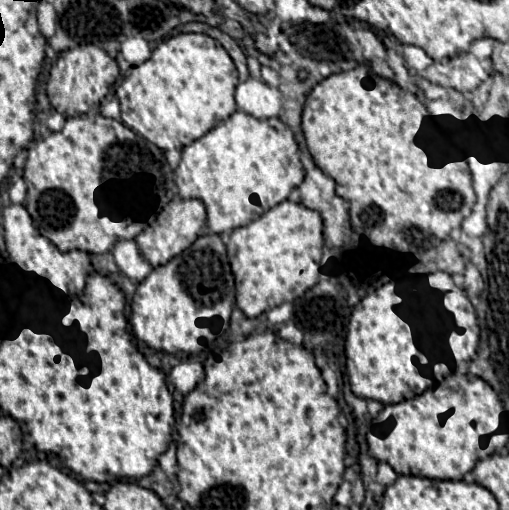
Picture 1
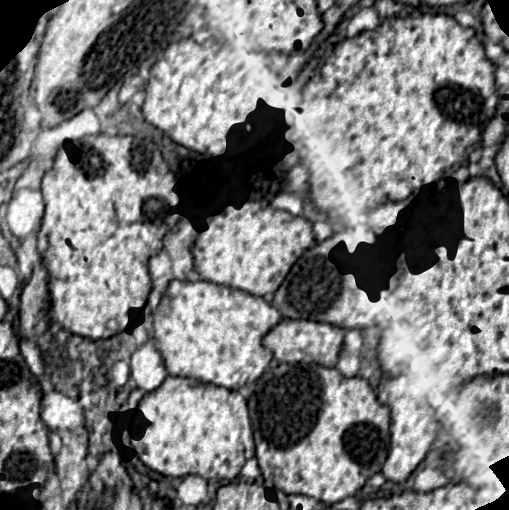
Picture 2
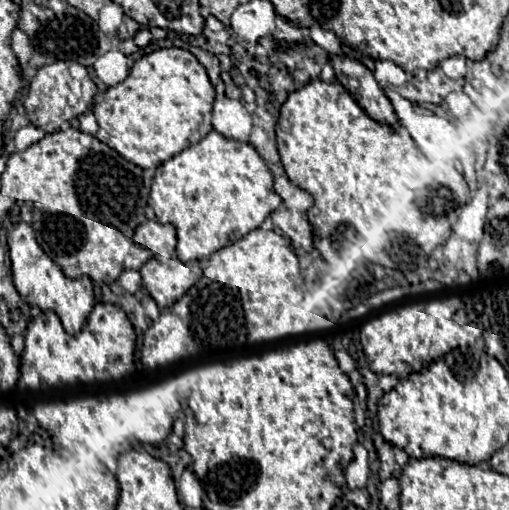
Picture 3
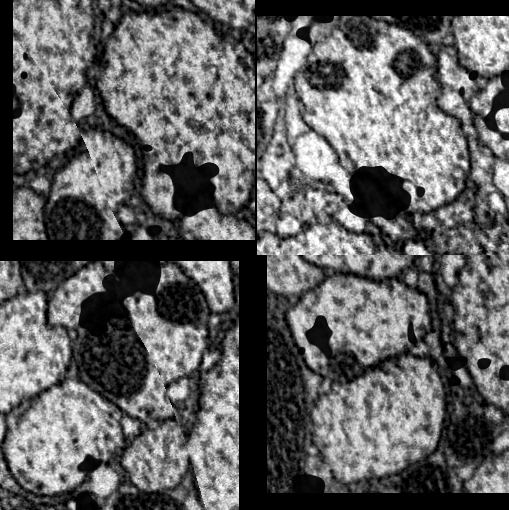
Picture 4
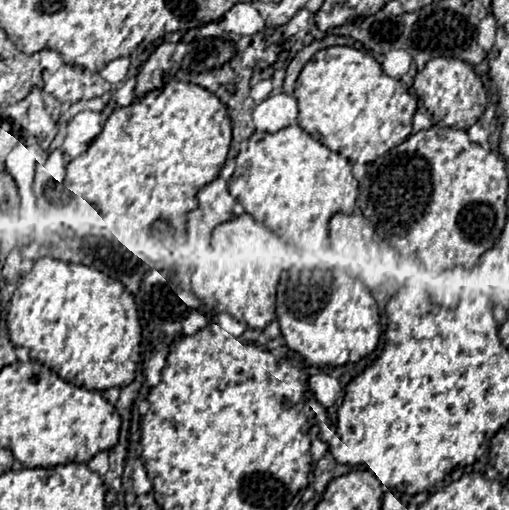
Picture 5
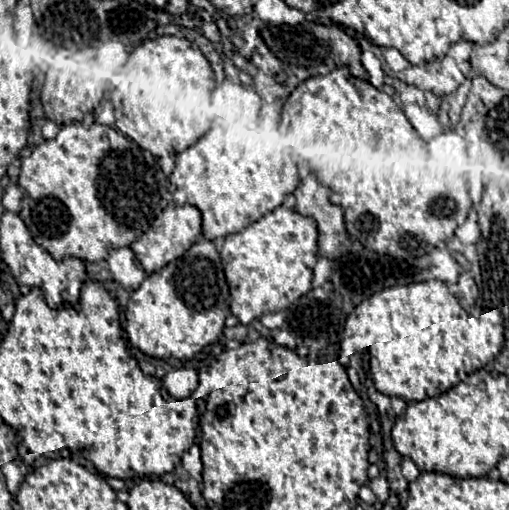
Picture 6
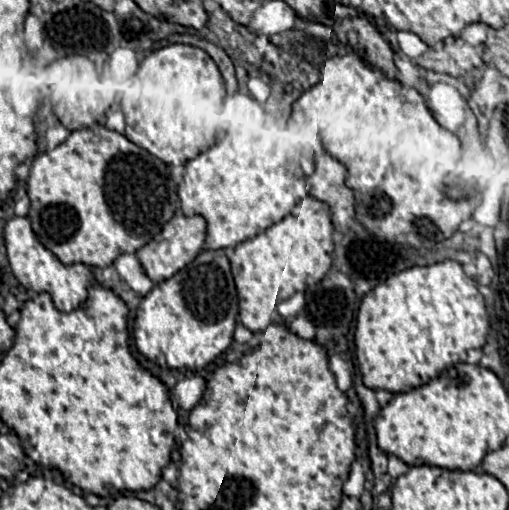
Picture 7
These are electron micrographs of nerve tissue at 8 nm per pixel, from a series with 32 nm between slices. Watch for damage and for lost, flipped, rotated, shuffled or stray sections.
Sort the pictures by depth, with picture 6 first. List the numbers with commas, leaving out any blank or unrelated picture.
6, 1, 5, 7, 2, 4, 3

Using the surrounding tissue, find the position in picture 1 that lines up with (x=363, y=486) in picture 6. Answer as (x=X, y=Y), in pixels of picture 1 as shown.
(x=340, y=489)

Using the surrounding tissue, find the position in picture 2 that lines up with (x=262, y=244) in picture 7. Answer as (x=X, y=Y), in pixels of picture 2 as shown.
(x=240, y=279)

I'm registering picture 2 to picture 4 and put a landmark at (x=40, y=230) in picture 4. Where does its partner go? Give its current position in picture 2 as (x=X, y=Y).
(x=289, y=263)

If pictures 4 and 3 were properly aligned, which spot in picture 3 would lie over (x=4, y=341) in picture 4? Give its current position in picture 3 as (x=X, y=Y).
(x=219, y=207)

